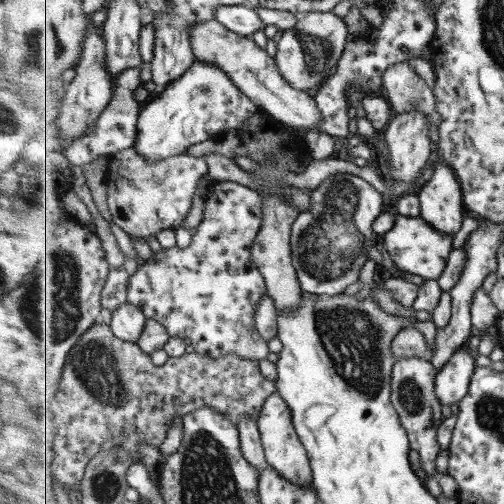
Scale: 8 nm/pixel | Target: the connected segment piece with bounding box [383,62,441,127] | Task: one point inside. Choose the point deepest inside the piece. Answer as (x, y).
(406, 90)

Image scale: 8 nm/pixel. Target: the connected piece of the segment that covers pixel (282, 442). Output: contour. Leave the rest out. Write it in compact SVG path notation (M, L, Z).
M278 391L267 398L263 411L257 419L257 424L269 466L277 469L279 473L283 473L287 479L297 485L313 485L310 456L295 430L291 407Z

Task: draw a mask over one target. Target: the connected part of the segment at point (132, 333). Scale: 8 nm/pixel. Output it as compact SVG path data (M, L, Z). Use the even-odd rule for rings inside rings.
M127 303L112 312L110 327L115 335L124 341L137 343L143 334L147 320L145 314L137 306Z

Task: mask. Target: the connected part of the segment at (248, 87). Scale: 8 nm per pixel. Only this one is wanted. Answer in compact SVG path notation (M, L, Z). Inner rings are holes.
M216 18L197 24L191 30L191 37L196 59L225 69L233 83L254 100L261 112L271 113L289 128L305 128L306 133L319 131L319 124L323 117L314 95L293 87L279 70L275 57L269 56L267 50L259 48L251 38L243 37L225 28Z

